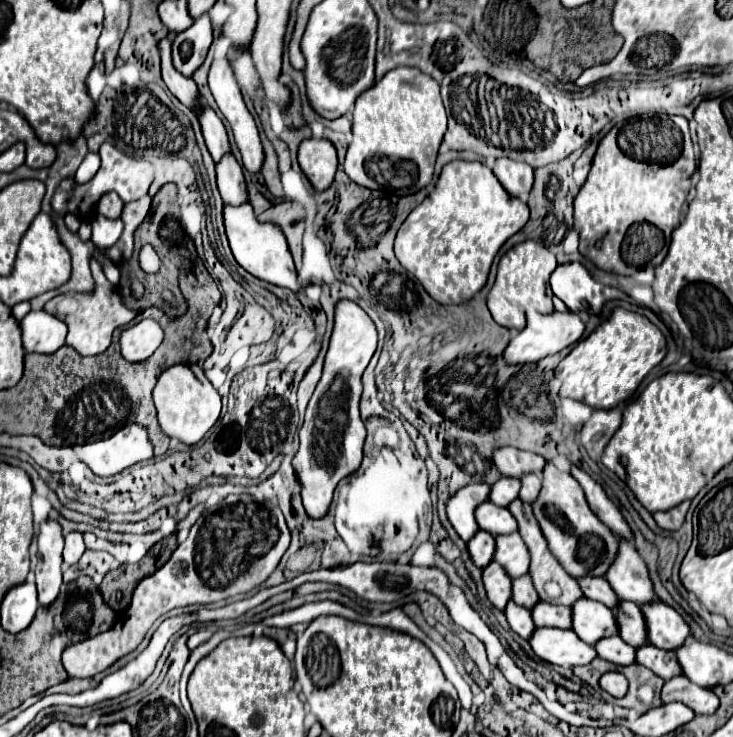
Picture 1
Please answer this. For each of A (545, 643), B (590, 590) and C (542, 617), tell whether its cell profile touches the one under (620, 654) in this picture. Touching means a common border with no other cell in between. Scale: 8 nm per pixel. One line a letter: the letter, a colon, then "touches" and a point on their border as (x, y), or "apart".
A: touches (596, 651)
B: apart
C: apart

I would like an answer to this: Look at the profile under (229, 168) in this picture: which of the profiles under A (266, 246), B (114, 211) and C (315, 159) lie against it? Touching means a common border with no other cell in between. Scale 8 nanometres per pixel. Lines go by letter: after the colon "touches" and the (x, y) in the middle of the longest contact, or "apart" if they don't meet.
A: touches (236, 206)
B: apart
C: apart

